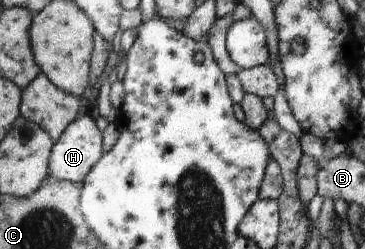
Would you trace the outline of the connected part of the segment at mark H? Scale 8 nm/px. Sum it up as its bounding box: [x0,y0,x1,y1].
[49,115,102,184]

